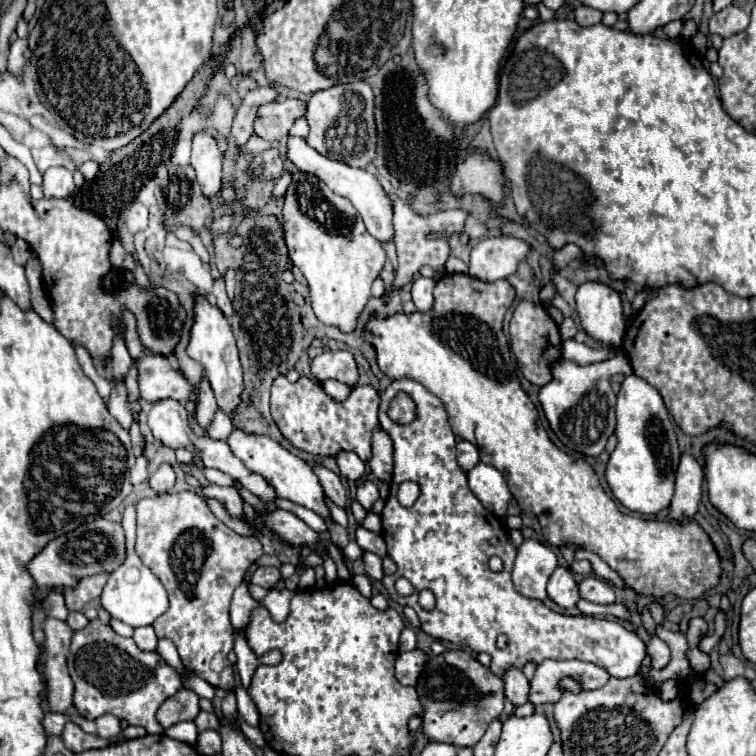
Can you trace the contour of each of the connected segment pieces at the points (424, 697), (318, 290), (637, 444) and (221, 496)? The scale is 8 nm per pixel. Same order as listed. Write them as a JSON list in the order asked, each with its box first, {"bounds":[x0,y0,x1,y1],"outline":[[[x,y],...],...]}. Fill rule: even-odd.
[{"bounds":[416,650,504,748],"outline":[[[446,650],[440,656],[430,656],[416,690],[424,706],[424,734],[432,742],[448,742],[460,748],[476,746],[490,722],[498,720],[504,710],[504,680],[496,678],[464,650]]]},{"bounds":[284,170,386,332],"outline":[[[296,170],[292,174],[292,182],[284,196],[284,234],[286,246],[290,252],[290,260],[298,266],[308,282],[310,300],[314,314],[330,326],[340,328],[342,332],[350,332],[356,326],[358,314],[364,310],[370,298],[372,280],[380,274],[386,252],[372,234],[368,234],[360,214],[356,208],[346,200],[328,190],[320,178],[308,172]],[[324,204],[328,204],[340,224],[350,222],[350,226],[326,226],[326,220],[316,220],[316,214],[326,214]]]},{"bounds":[606,376,680,516],"outline":[[[626,376],[616,404],[618,446],[606,464],[606,482],[614,498],[632,512],[646,516],[668,508],[674,492],[674,476],[680,462],[680,450],[668,410],[656,388],[638,376]]]},{"bounds":[202,484,242,518],"outline":[[[210,484],[210,486],[202,488],[202,494],[204,494],[206,498],[218,500],[232,518],[242,518],[242,498],[240,498],[240,492],[238,492],[236,486],[232,486],[232,488],[222,488],[222,486]]]}]

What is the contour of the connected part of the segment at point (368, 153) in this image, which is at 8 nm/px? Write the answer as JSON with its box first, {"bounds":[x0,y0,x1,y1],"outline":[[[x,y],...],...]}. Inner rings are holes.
{"bounds":[306,80,378,168],"outline":[[[364,80],[314,92],[308,98],[306,120],[310,124],[310,134],[306,138],[308,144],[326,158],[344,162],[354,168],[366,168],[374,162],[378,140],[374,120],[374,92]]]}

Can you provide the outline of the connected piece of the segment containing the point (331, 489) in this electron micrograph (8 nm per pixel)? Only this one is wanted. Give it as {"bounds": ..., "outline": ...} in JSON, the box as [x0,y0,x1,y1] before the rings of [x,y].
{"bounds":[312,466,348,508],"outline":[[[314,466],[312,470],[318,474],[318,478],[320,478],[322,486],[324,486],[326,496],[328,496],[336,506],[348,508],[348,494],[346,494],[346,490],[344,490],[344,486],[342,486],[342,482],[340,482],[340,476],[334,474],[334,472],[330,472],[330,470],[324,468],[324,466]]]}

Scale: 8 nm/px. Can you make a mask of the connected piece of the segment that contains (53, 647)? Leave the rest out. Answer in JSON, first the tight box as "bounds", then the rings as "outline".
{"bounds":[44,616,74,712],"outline":[[[48,616],[44,622],[46,654],[44,654],[44,678],[48,682],[48,706],[54,712],[66,712],[72,706],[74,684],[66,668],[66,654],[72,640],[72,628],[58,618]]]}

